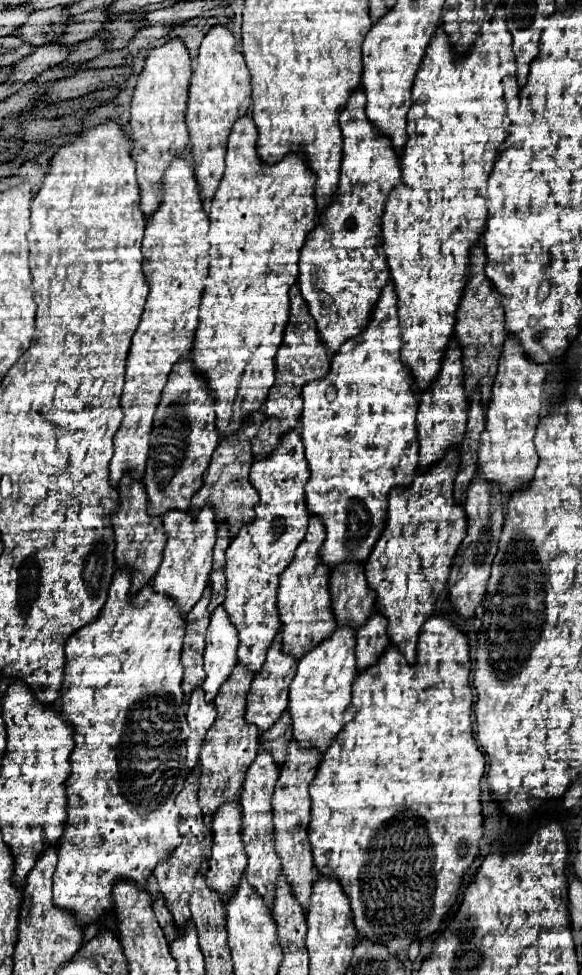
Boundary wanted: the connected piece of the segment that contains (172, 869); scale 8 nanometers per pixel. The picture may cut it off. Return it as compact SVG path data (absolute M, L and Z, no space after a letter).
M182 837L182 843L162 861L154 875L160 885L160 893L166 899L166 903L174 903L178 899L188 899L192 893L192 881L194 875L200 871L204 847L192 845L188 837Z

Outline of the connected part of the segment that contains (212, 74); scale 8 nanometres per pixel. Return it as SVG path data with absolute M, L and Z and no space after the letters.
M214 25L204 35L200 45L200 55L194 61L194 71L190 79L190 99L186 111L194 171L200 183L202 199L214 197L224 173L224 157L226 157L230 129L238 117L248 113L248 109L250 109L250 73L240 51L240 43L228 25Z

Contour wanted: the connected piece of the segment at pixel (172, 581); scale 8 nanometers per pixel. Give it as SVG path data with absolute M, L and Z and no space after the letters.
M204 505L200 511L168 511L164 515L164 531L168 537L166 549L162 553L160 569L152 581L158 593L172 597L182 615L186 615L192 605L202 597L212 571L212 549L216 543L216 517L212 505Z

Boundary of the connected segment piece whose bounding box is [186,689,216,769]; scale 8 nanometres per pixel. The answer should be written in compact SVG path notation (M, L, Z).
M196 689L192 691L190 699L188 699L188 725L192 729L194 735L188 737L186 747L188 747L188 755L186 755L186 765L188 769L198 765L198 753L200 753L200 743L204 741L206 731L210 729L210 725L216 719L216 707L212 701L204 699L204 691Z

